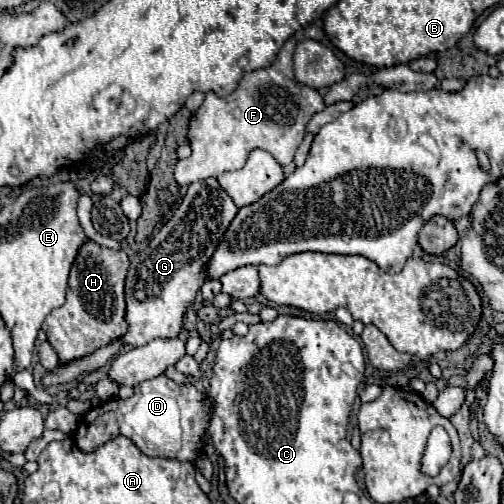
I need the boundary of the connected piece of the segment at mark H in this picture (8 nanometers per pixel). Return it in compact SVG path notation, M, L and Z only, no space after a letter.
M86 240L86 244L82 244L70 270L66 302L60 308L52 310L42 326L48 334L48 342L54 346L62 362L80 360L98 348L118 340L128 330L128 324L124 320L126 272L128 256L122 250L110 250L96 244L94 240Z

